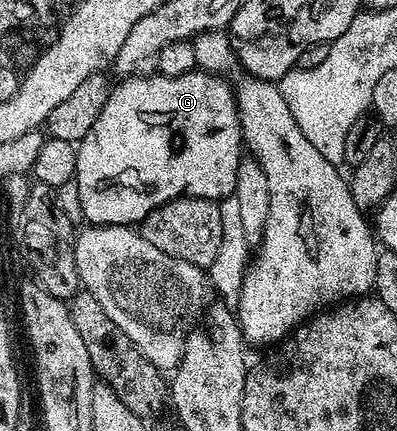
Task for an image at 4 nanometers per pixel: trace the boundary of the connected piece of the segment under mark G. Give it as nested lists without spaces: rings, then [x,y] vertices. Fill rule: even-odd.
[[[192,70],[180,76],[164,76],[162,74],[148,74],[146,76],[129,76],[120,79],[119,85],[112,87],[107,94],[107,101],[97,117],[92,130],[85,134],[83,140],[77,144],[75,157],[75,178],[78,193],[81,198],[81,210],[83,219],[88,225],[96,224],[126,224],[138,225],[153,209],[167,204],[170,200],[176,200],[179,196],[196,196],[219,202],[224,197],[232,195],[237,182],[237,170],[241,157],[245,152],[243,142],[243,128],[239,125],[239,111],[235,105],[235,89],[229,83],[226,84],[222,75],[202,70]]]

